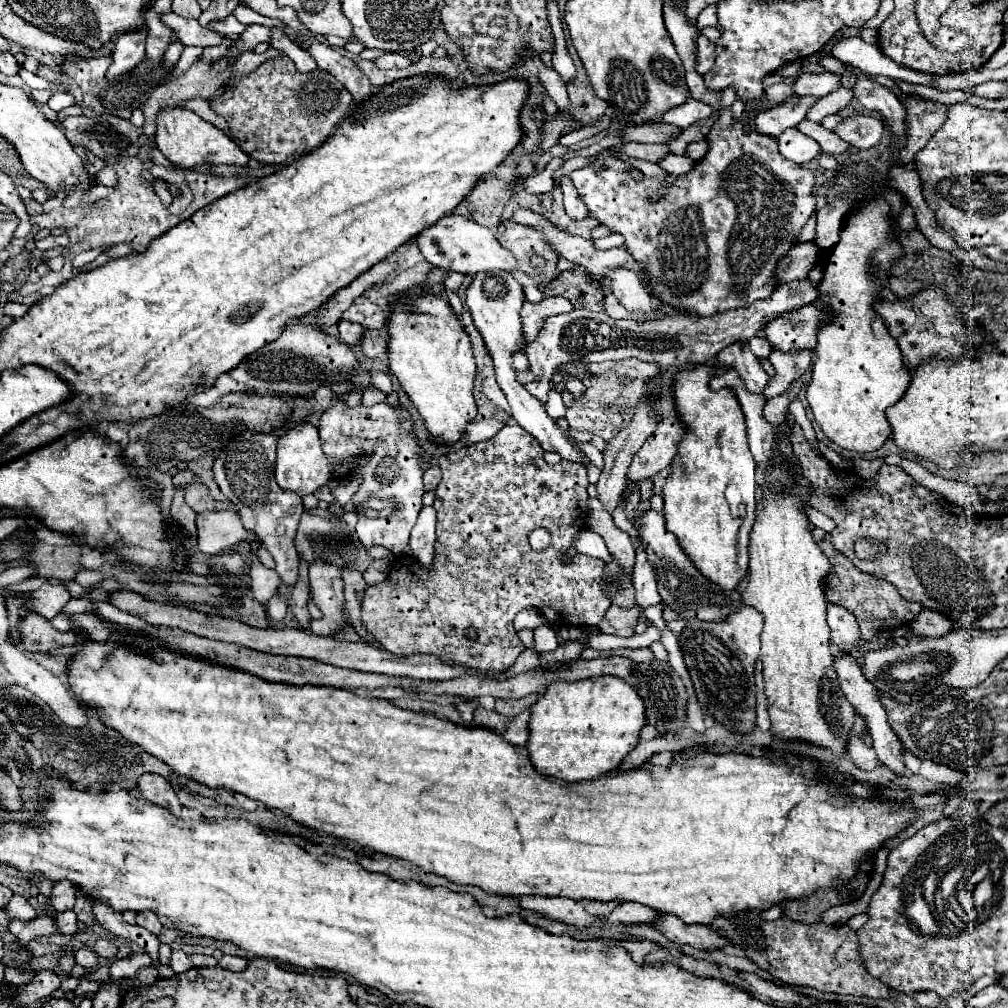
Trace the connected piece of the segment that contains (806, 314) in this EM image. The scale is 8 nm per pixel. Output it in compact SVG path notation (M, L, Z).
M811 303L797 311L785 313L773 323L765 325L765 339L779 349L779 351L801 351L801 349L815 349L817 345L817 327L829 315L823 307Z

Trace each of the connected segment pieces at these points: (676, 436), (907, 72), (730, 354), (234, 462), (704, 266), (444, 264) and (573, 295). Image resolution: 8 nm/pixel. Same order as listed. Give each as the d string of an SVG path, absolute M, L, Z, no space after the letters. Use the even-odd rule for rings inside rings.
M665 417L657 425L655 433L643 443L643 447L633 457L631 467L627 471L627 481L637 483L643 479L651 479L655 489L662 489L669 475L669 463L677 453L677 445L683 433L685 427L679 417Z
M837 43L833 47L833 57L837 57L841 63L851 63L853 67L859 67L865 73L879 73L891 79L903 79L907 83L919 83L929 87L933 81L933 75L917 73L913 69L893 63L889 57L881 53L881 49L839 49L839 43Z
M747 341L731 343L729 347L725 347L723 351L717 353L717 361L721 365L725 365L725 367L737 369L737 373L741 375L745 387L751 393L763 395L763 389L769 383L769 375L763 371L761 361L753 355L753 351L751 351Z
M279 433L265 437L245 435L243 439L233 443L235 455L217 455L213 473L221 493L237 507L243 527L253 531L265 545L265 549L273 555L275 571L281 577L283 585L295 587L295 583L299 581L299 557L295 553L293 539L299 525L299 517L305 509L299 495L293 495L291 491L281 491L281 487L273 479L277 439Z
M719 111L719 119L715 121L713 129L709 131L709 153L687 173L687 175L681 175L677 177L677 181L669 187L665 199L661 199L659 203L651 203L651 197L655 195L655 191L663 185L663 181L667 177L645 177L641 181L633 181L629 171L631 167L615 157L605 157L605 159L597 159L595 163L591 163L589 167L585 169L579 169L579 171L573 171L571 173L571 179L573 179L573 185L581 197L581 201L587 205L587 209L597 215L599 223L611 227L611 231L615 233L621 233L625 237L625 249L635 257L635 261L641 261L647 265L647 275L649 275L649 289L653 291L653 295L657 295L657 299L661 299L663 303L667 305L673 305L673 307L681 307L685 313L697 313L697 315L715 315L715 313L721 313L721 311L729 311L729 309L739 309L739 307L749 307L753 301L759 301L759 299L765 299L771 295L773 287L777 287L777 279L775 279L775 267L777 267L777 261L781 259L781 255L785 255L793 245L795 245L795 237L799 235L801 227L807 223L807 219L811 217L811 213L815 211L815 197L813 197L813 183L815 183L815 177L811 171L807 171L803 165L797 165L789 159L785 159L779 151L777 151L777 141L769 135L761 135L761 133L745 133L741 129L741 121L733 121L731 119L731 111Z
M455 213L443 215L433 227L419 233L417 245L419 245L419 251L423 253L423 257L433 267L447 269L447 271L459 271L459 273L465 273L471 277L475 277L479 271L511 271L517 265L515 257L499 245L499 241L495 239L491 229L481 227L479 223L475 223L467 217L455 215Z
M571 269L561 271L557 277L543 287L545 297L561 295L573 303L573 309L589 309L589 311L605 311L605 293L601 289L601 281L593 279L587 271Z

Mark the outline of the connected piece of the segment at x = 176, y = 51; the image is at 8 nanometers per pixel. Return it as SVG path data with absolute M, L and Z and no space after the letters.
M177 41L171 43L171 45L167 47L167 51L165 51L165 57L163 57L165 65L175 65L175 63L179 61L181 51L183 51L183 45L181 45L181 43L177 43Z

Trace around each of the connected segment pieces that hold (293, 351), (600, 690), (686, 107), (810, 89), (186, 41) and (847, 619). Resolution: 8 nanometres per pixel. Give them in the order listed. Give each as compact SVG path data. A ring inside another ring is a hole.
M303 323L287 325L281 339L267 343L265 347L261 347L261 351L249 355L249 359L245 359L245 363L241 363L241 367L237 367L237 371L231 371L229 375L247 389L291 397L311 397L319 385L329 385L335 397L343 399L353 391L363 393L373 385L371 373L361 367L357 355L349 345L313 325Z
M593 677L575 683L553 683L547 691L531 705L529 719L529 741L527 753L535 771L547 777L561 779L565 783L579 783L587 779L597 779L615 771L625 755L635 749L639 741L639 731L645 725L645 705L637 691L619 677Z
M691 95L687 97L687 101L679 107L673 107L669 111L663 113L663 121L665 123L673 123L681 129L687 129L689 125L693 125L699 119L707 119L713 113L713 109L707 103L701 103L697 99L693 99Z
M823 73L823 75L801 75L795 83L793 83L793 91L795 95L813 95L813 97L825 97L831 91L841 87L841 79L837 75L831 73Z
M165 13L161 15L161 21L177 35L177 39L183 45L199 45L199 47L209 47L209 45L219 45L221 35L213 33L211 29L203 29L199 21L195 19L185 19L175 13Z
M827 603L827 625L831 629L833 653L851 653L853 645L859 641L859 627L853 615L839 605Z

